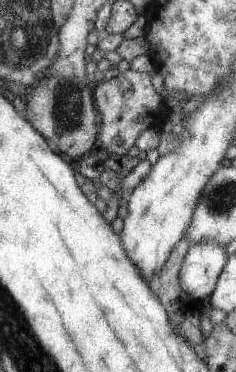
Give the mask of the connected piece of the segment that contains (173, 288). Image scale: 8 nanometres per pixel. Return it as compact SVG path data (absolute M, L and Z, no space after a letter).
M183 237L171 251L160 273L156 274L148 283L150 289L155 293L155 296L166 310L171 328L174 328L179 336L186 339L193 348L199 349L204 342L203 332L201 331L201 302L195 301L191 295L183 294L182 286L179 282L180 270L190 246L191 242Z

